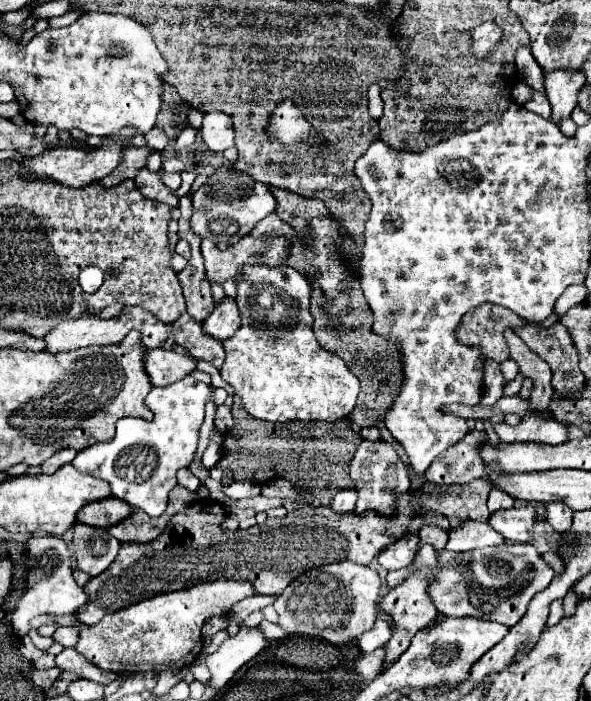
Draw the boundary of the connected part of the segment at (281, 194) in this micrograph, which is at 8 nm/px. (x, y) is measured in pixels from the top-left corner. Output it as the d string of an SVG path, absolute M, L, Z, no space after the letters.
M270 186L270 192L274 194L278 206L276 212L280 218L284 218L288 224L292 224L298 232L306 230L304 218L316 218L316 216L326 216L328 208L322 204L322 200L314 198L302 198L298 194L292 194L290 190L274 188Z

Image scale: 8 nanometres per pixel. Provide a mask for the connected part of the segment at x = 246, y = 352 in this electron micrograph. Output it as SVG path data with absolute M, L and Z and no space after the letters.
M244 266L240 280L236 280L236 304L240 308L240 328L228 340L224 340L226 362L220 370L222 378L240 396L244 410L260 420L288 422L288 420L326 420L336 422L348 416L360 392L360 382L348 372L340 358L334 358L314 338L312 314L310 314L310 284L294 268L270 268L270 266Z

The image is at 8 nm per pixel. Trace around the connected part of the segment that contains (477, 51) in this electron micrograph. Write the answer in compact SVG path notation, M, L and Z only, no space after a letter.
M486 22L472 30L472 54L478 58L486 58L488 52L498 44L500 28L492 22Z

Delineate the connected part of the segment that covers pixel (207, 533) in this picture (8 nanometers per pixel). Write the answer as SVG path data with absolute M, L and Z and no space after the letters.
M196 500L184 512L178 512L176 516L172 516L172 520L168 522L168 528L156 540L148 544L122 544L116 560L108 566L108 570L104 570L100 576L92 578L84 586L84 590L88 590L88 604L76 612L76 618L82 624L96 624L102 620L102 616L114 610L122 610L130 604L142 602L146 598L152 598L164 592L176 592L176 590L184 590L196 584L214 582L224 576L236 578L236 580L242 580L242 578L248 580L250 584L254 584L252 588L256 590L256 594L280 596L294 578L298 578L302 572L310 568L330 564L330 562L342 562L342 560L368 566L382 548L402 538L408 532L410 522L422 512L422 510L416 510L416 506L412 506L410 514L396 512L392 516L380 516L374 510L366 510L362 514L356 514L356 512L338 514L338 512L332 512L332 506L310 506L306 500L300 500L298 504L300 506L296 510L288 512L282 518L268 518L264 524L256 524L248 530L226 530L220 526L220 522L224 522L224 518L228 516L224 506L212 500Z

